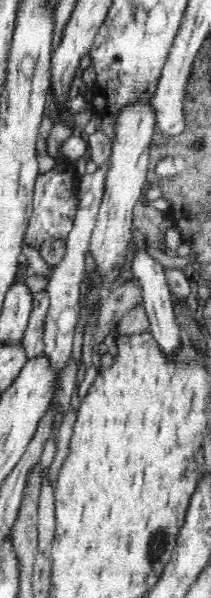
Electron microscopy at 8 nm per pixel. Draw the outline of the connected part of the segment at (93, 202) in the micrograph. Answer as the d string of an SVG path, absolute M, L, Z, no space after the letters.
M110 159L99 166L94 173L81 176L78 209L72 229L65 238L66 252L60 263L55 265L55 269L51 273L45 289L50 297L50 307L48 313L46 313L46 323L44 325L43 353L50 359L58 375L68 365L68 360L72 355L73 338L81 310L80 283L82 283L82 279L85 277L84 267L86 265L84 263L86 263L86 253L89 250L91 233L96 225L100 203L102 203L108 169L110 169Z

